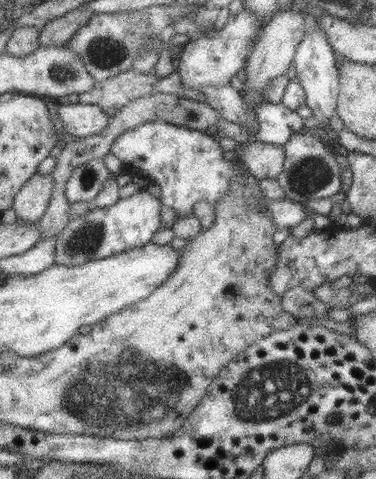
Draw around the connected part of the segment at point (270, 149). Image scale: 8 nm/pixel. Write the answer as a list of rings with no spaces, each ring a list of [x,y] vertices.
[[[246,141],[238,150],[238,160],[244,164],[248,174],[259,179],[275,179],[282,171],[284,150],[282,146]]]

